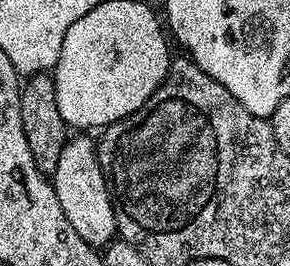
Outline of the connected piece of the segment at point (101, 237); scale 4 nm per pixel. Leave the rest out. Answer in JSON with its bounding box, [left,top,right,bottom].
[50,135,117,247]

